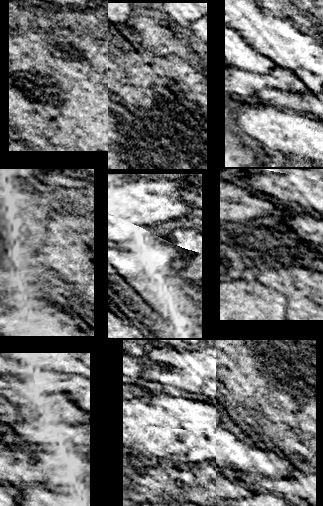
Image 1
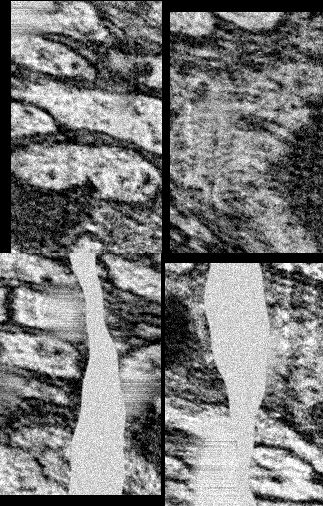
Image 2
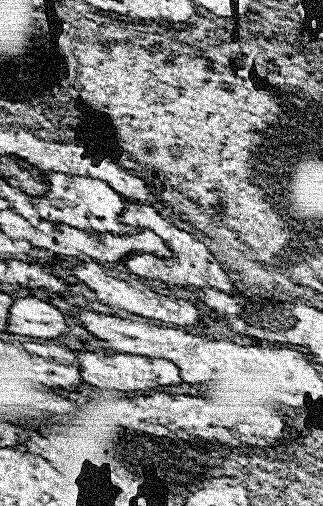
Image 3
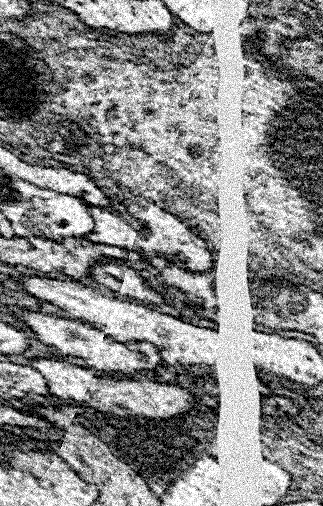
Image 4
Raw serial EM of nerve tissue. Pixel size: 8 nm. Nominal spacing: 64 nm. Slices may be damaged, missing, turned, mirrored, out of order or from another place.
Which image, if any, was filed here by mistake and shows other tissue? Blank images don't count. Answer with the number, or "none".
none

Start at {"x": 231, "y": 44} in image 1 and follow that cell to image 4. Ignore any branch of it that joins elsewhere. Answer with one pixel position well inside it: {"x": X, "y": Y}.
{"x": 34, "y": 212}

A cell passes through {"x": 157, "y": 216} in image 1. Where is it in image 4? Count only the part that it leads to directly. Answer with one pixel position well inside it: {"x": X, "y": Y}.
{"x": 67, "y": 381}

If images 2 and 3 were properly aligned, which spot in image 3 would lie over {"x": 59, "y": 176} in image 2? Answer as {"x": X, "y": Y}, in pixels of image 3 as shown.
{"x": 190, "y": 429}

